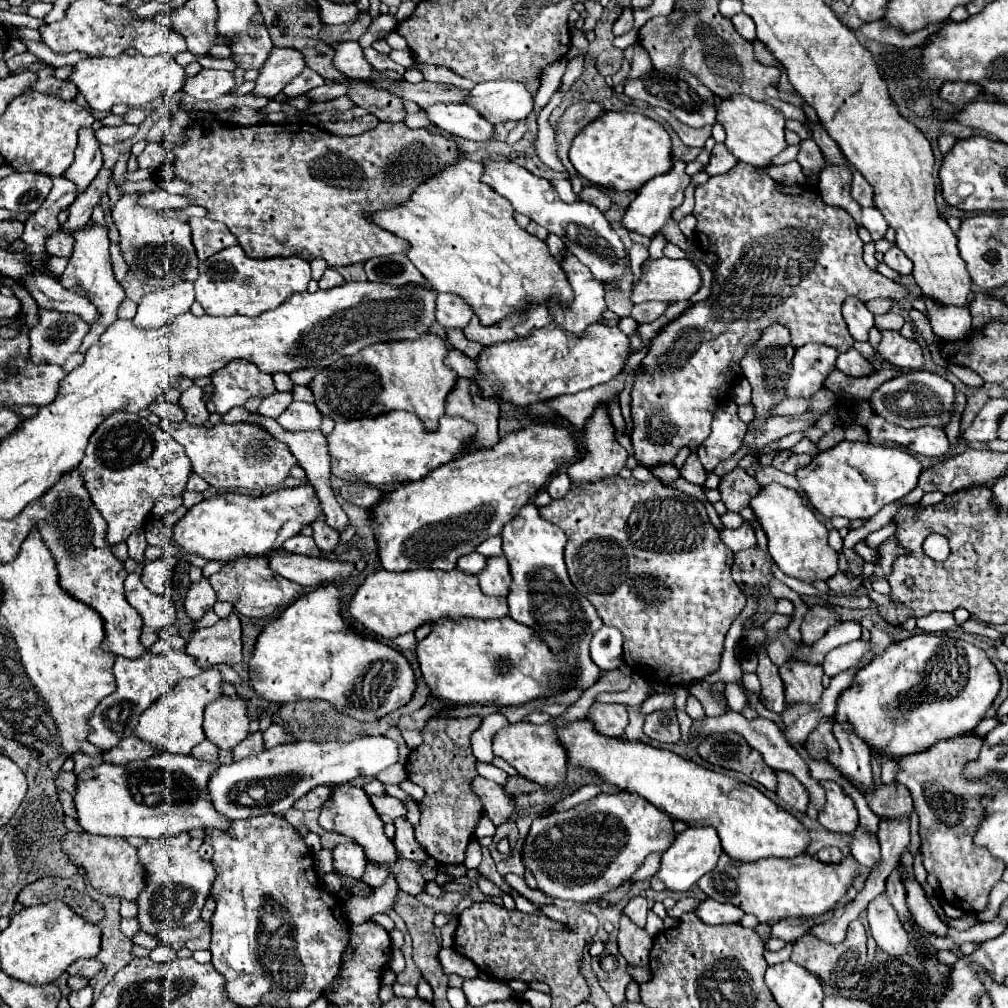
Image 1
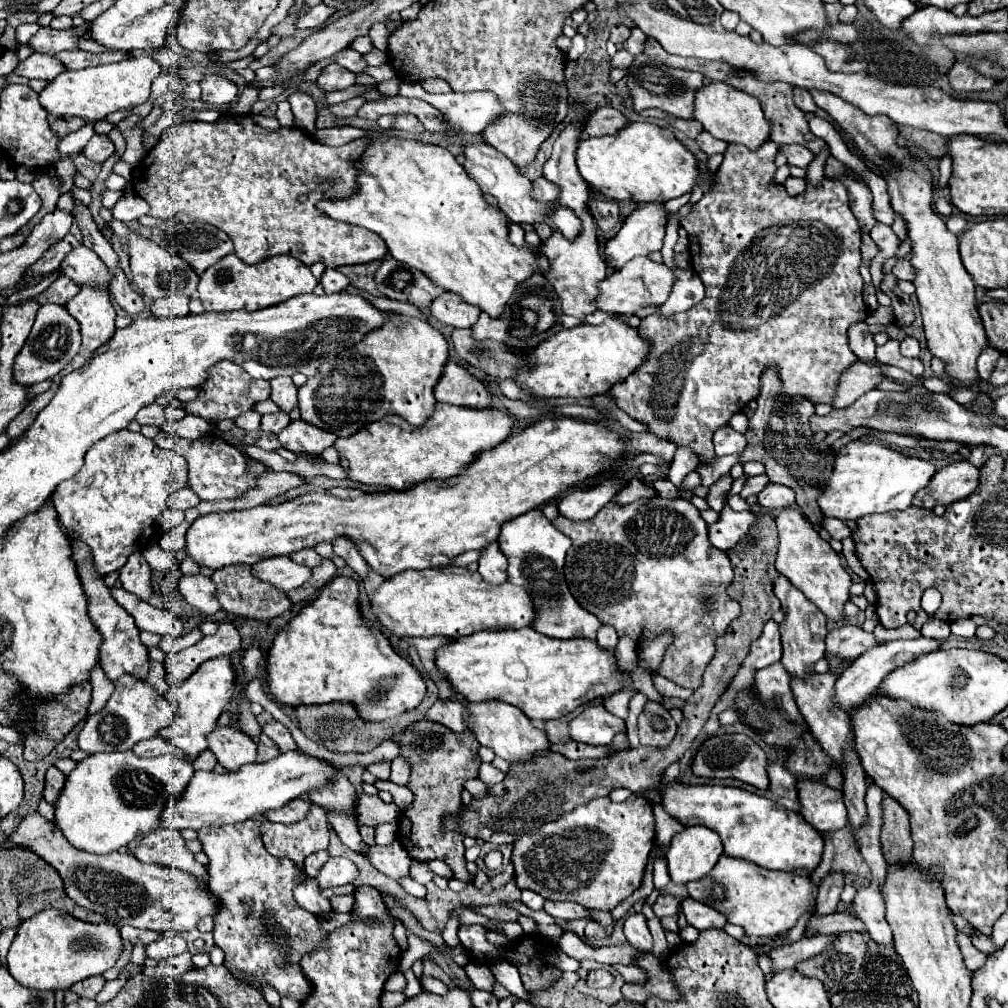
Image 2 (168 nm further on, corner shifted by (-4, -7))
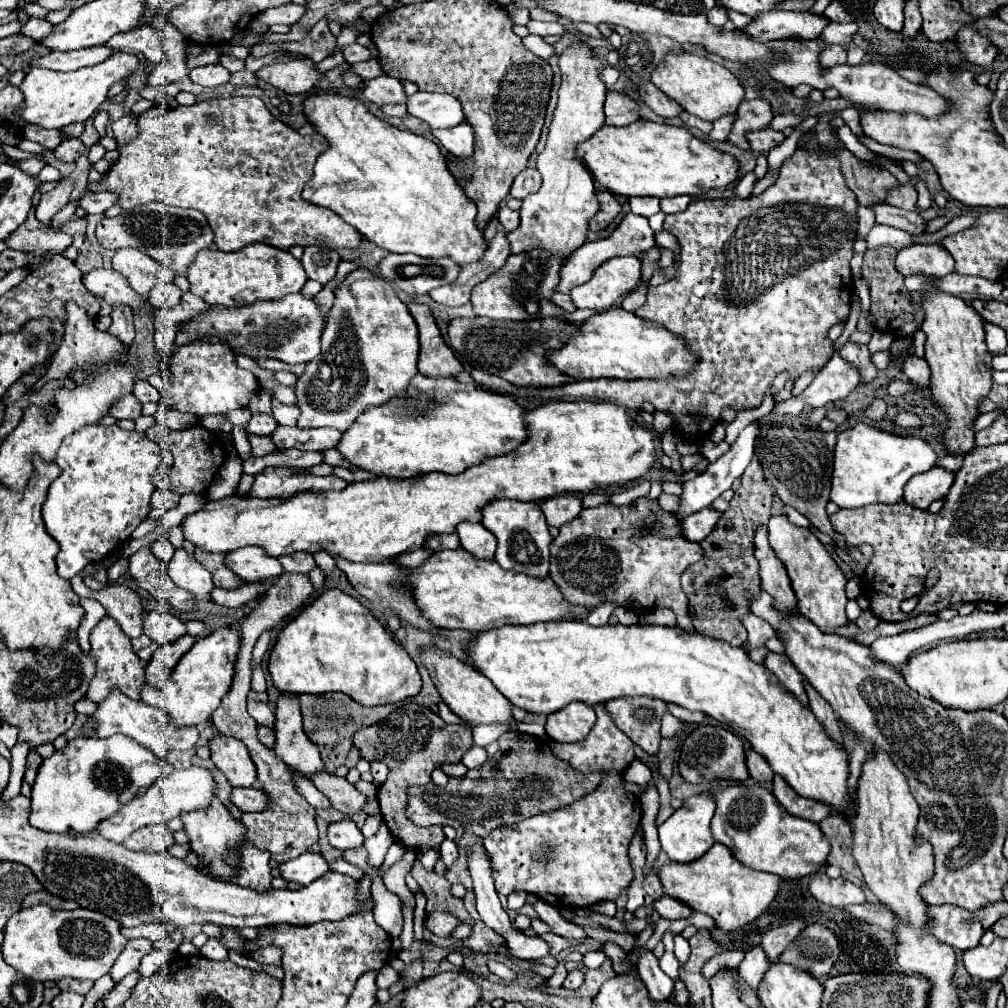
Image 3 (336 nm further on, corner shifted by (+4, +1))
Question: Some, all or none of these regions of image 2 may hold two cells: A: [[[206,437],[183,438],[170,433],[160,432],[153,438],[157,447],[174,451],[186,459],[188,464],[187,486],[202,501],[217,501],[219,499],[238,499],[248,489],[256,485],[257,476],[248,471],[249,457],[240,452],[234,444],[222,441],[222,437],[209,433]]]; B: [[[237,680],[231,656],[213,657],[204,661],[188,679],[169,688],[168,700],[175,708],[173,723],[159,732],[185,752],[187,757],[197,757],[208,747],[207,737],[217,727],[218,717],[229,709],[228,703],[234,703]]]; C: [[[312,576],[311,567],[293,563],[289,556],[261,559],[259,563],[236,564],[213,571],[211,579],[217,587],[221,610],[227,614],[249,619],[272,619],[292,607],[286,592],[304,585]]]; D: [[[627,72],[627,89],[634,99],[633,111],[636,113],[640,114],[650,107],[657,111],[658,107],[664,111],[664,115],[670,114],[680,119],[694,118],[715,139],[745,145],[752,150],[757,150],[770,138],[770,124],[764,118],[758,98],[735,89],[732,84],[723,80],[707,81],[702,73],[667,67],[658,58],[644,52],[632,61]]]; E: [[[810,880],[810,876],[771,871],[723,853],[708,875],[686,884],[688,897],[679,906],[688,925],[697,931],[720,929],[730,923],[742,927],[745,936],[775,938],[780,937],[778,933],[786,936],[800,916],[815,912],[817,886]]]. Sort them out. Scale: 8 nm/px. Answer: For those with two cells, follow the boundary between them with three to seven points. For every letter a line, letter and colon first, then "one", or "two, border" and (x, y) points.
A: one
B: one
C: two, border (251, 565), (250, 571), (261, 581), (267, 582), (285, 592)
D: two, border (705, 80), (693, 94), (693, 117)
E: two, border (688, 896), (715, 908), (727, 922)

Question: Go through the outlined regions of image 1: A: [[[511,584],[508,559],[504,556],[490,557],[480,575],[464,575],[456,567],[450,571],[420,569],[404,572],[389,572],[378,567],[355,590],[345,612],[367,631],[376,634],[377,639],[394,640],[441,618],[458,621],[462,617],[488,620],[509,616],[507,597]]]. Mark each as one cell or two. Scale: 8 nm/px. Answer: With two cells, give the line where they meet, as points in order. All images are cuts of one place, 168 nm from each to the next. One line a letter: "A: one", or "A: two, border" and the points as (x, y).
A: two, border (477, 575), (479, 588), (484, 594), (494, 598), (506, 599)

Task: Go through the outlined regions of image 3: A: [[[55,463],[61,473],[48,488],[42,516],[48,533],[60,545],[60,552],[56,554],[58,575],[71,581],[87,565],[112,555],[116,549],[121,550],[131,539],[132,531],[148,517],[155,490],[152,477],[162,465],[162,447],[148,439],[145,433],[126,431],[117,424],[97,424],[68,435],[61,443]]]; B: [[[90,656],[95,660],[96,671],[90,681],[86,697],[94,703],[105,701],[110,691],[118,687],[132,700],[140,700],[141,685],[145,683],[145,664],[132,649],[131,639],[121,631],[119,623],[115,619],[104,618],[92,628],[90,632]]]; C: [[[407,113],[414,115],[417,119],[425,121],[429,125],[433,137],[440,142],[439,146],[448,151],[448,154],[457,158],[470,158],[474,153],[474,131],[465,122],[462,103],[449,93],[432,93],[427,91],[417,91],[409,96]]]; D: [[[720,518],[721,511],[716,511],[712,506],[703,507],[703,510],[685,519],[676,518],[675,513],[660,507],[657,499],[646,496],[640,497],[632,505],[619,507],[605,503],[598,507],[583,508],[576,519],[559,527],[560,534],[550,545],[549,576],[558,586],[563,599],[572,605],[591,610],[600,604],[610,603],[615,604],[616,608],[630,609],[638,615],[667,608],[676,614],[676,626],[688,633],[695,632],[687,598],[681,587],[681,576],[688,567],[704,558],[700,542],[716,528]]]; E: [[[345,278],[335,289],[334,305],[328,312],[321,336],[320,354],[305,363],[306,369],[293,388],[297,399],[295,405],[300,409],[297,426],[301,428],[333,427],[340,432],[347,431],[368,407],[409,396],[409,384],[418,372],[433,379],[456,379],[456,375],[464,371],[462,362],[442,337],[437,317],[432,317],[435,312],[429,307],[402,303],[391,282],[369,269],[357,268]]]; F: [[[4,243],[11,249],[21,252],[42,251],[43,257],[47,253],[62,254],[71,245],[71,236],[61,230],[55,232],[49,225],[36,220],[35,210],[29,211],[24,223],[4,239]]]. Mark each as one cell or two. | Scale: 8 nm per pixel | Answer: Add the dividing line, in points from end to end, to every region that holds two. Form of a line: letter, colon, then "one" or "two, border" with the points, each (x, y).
A: one
B: one
C: two, border (464, 122), (447, 128), (431, 130)
D: two, border (681, 519), (680, 532), (686, 538), (699, 543)
E: two, border (407, 305), (418, 332), (419, 355), (416, 363), (418, 371)
F: one

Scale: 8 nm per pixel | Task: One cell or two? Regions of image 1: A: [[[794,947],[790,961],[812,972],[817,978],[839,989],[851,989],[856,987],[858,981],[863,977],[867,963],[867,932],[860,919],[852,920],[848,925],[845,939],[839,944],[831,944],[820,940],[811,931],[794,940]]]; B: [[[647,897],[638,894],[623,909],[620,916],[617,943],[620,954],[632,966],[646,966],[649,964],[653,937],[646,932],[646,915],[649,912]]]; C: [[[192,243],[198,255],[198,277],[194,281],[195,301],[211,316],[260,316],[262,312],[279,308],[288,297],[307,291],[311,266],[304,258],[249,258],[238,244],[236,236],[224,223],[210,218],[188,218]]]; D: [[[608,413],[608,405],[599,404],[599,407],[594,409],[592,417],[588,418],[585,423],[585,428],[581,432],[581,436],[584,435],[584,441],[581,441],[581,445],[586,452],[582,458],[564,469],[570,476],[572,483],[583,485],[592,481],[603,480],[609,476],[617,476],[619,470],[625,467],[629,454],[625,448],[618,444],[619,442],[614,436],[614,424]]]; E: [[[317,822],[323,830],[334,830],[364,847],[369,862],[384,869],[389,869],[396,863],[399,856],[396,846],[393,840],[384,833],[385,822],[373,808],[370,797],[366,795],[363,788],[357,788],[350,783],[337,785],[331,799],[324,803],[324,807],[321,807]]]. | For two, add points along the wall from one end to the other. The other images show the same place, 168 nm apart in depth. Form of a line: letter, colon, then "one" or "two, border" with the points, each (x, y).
A: one
B: two, border (622, 913), (627, 915), (639, 927), (644, 928)
C: two, border (237, 244), (225, 247), (199, 262)
D: one
E: one

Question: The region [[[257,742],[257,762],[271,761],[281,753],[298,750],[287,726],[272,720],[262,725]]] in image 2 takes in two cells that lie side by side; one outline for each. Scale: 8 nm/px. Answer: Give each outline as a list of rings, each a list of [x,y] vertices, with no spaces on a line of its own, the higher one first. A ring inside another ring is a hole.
[[[272,720],[266,723],[266,725],[262,725],[261,729],[262,733],[268,735],[273,743],[276,743],[281,753],[298,750],[291,731],[289,731],[287,726],[279,723],[279,721]]]
[[[261,733],[257,742],[257,762],[271,761],[281,754],[280,748],[273,743],[268,735]]]

